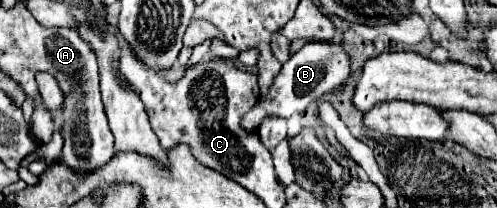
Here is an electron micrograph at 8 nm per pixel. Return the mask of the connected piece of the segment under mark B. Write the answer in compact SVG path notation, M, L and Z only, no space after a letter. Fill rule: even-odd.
M310 42L302 50L298 50L280 70L280 74L274 78L274 84L270 88L270 94L266 100L260 100L244 118L242 126L246 130L258 130L264 116L280 116L290 118L292 114L304 112L310 102L320 100L324 94L338 90L346 78L350 76L350 56L342 44L336 42Z

